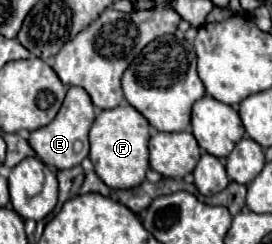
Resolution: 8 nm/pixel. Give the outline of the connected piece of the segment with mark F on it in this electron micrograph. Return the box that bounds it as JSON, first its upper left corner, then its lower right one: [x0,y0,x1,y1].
[90,103,148,189]

